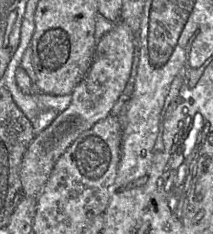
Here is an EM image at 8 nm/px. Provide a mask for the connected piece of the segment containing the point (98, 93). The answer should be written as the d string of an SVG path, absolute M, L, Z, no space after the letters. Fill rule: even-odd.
M120 19L115 22L112 30L97 41L93 62L72 91L69 106L47 128L35 135L23 156L20 167L23 196L38 198L55 163L65 150L81 133L110 115L130 77L136 50L136 34Z

